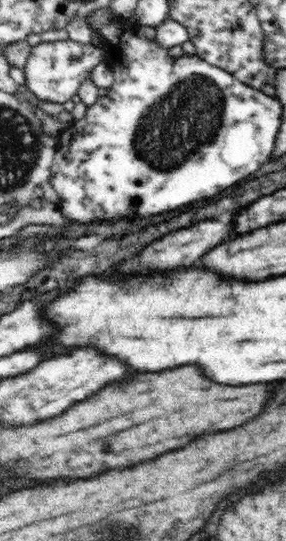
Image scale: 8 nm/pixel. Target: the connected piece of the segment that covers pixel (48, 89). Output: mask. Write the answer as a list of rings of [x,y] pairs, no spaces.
[[[73,40],[42,42],[32,46],[23,68],[26,86],[34,94],[36,101],[63,104],[76,100],[81,84],[90,78],[90,72],[95,66],[104,61],[104,51],[100,46],[81,44]]]

